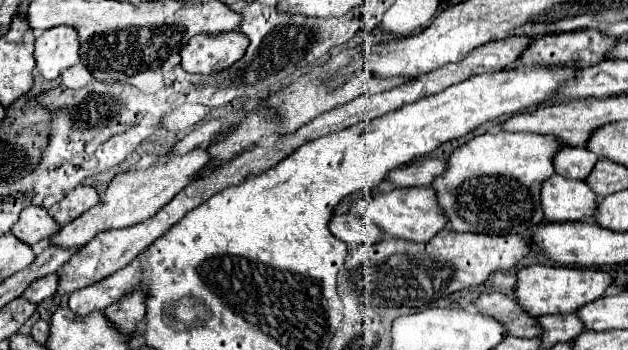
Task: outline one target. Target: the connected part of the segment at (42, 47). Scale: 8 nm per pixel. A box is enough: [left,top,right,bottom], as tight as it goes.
[36,26,80,80]

